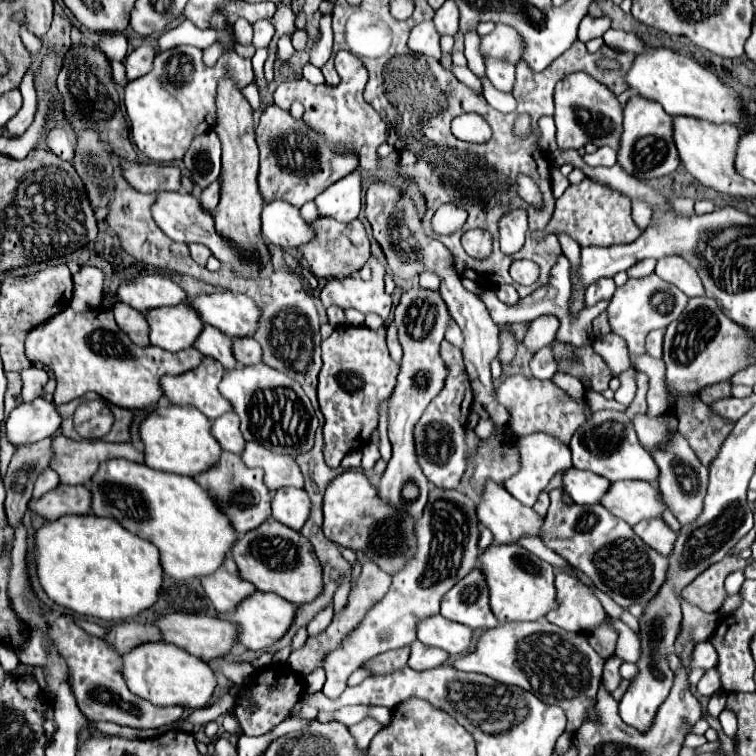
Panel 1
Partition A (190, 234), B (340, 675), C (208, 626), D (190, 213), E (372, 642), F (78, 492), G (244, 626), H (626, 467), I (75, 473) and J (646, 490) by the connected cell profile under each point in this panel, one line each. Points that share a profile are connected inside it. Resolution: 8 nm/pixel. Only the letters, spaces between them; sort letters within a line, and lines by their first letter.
A D
B E
C
F
G
H
I
J

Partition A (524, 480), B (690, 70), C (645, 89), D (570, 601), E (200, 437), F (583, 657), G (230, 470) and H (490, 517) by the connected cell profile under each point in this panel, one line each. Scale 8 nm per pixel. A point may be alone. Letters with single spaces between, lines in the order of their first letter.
A
B C
D
E
F
G
H

